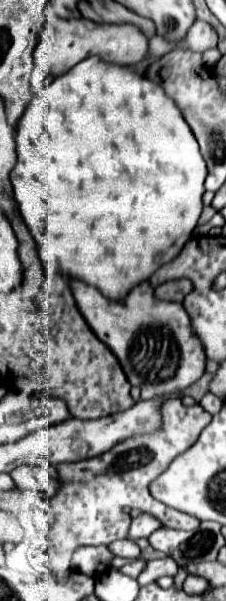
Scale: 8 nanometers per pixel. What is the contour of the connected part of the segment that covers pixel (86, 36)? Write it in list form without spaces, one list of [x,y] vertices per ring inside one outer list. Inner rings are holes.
[[[53,19],[39,31],[33,51],[35,65],[47,69],[53,77],[67,73],[89,55],[97,55],[105,63],[135,65],[147,57],[147,37],[143,37],[133,25],[101,25],[89,19]]]

